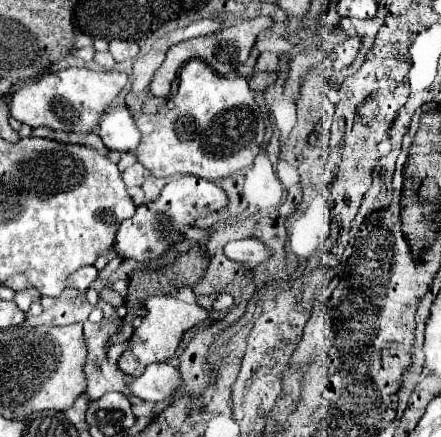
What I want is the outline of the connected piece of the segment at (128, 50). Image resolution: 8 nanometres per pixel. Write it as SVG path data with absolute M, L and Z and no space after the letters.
M112 40L110 42L110 54L114 56L116 62L134 60L138 56L138 46L136 46L136 42L128 44L128 42L122 42L122 40Z

